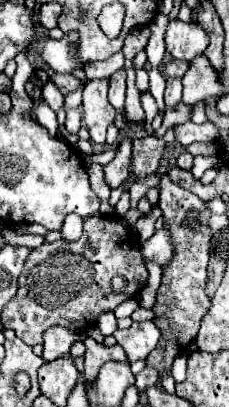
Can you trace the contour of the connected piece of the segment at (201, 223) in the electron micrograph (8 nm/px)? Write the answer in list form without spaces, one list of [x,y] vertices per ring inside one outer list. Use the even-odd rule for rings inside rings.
[[[166,174],[160,178],[160,204],[164,216],[164,226],[172,232],[172,240],[176,240],[176,260],[168,264],[168,268],[162,272],[162,284],[158,288],[158,300],[154,306],[154,322],[160,328],[162,336],[156,348],[148,355],[146,364],[160,370],[172,370],[172,363],[178,354],[196,340],[198,328],[206,312],[210,310],[210,298],[204,292],[206,286],[206,266],[210,258],[210,230],[208,230],[208,218],[210,212],[206,210],[204,202],[174,184]]]

